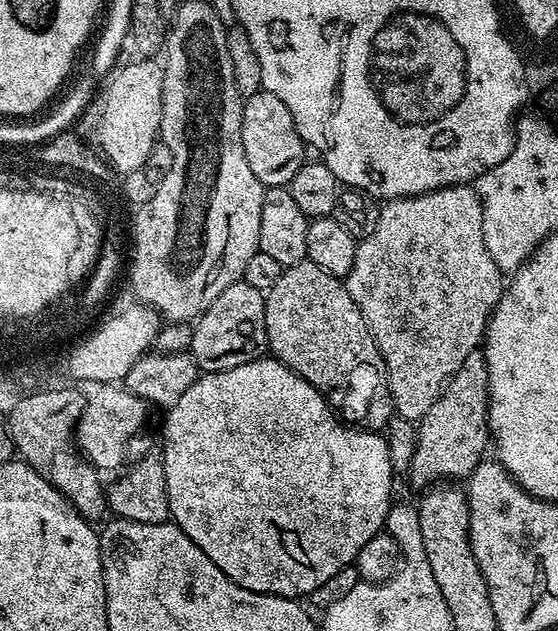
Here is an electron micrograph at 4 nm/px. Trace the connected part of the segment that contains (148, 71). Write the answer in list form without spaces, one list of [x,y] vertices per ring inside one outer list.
[[[156,60],[135,61],[126,63],[124,67],[121,65],[107,79],[108,91],[100,110],[99,149],[112,170],[120,176],[134,172],[134,168],[142,168],[146,156],[150,156],[156,147],[162,120],[163,65]]]

